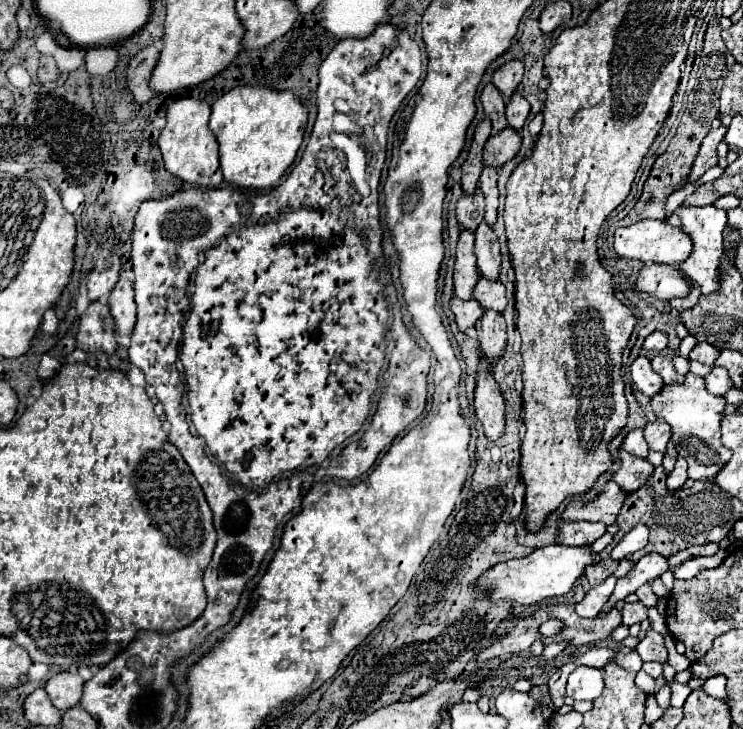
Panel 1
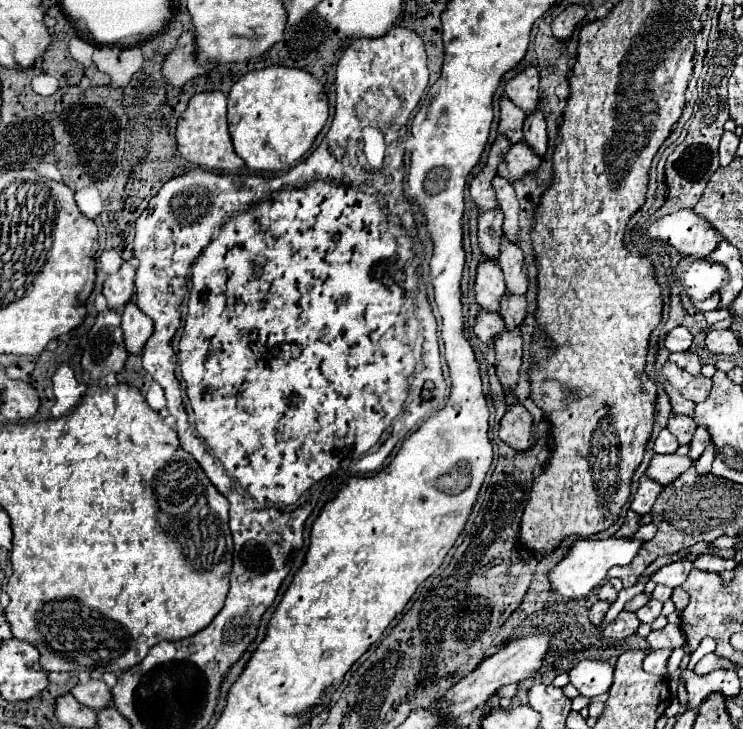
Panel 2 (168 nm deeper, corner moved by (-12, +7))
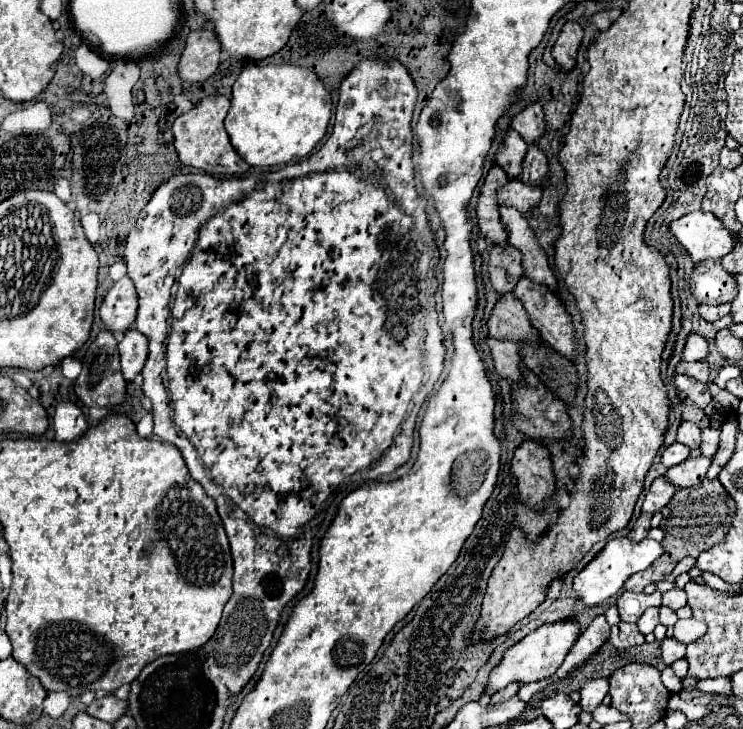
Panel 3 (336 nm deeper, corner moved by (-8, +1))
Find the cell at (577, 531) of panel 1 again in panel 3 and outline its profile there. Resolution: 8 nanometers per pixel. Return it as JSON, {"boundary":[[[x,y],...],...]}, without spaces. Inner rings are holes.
{"boundary":[[[642,513],[642,515],[638,517],[634,529],[628,533],[628,539],[632,539],[632,541],[642,541],[642,539],[646,539],[646,535],[648,535],[648,531],[650,531],[650,519],[652,519],[650,513]]]}

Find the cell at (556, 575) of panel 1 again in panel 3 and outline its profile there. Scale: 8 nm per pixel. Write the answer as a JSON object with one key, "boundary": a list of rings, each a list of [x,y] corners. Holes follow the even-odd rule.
{"boundary":[[[616,537],[612,541],[606,543],[606,547],[600,551],[600,555],[596,555],[576,577],[574,577],[574,591],[580,595],[580,599],[588,605],[588,607],[596,607],[600,603],[604,603],[606,599],[614,597],[622,587],[624,581],[638,573],[648,569],[660,555],[664,555],[664,549],[658,541],[654,539],[644,539],[640,543],[630,541],[628,537]]]}

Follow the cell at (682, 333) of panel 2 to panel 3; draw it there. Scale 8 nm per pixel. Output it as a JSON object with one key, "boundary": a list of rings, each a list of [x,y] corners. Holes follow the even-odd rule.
{"boundary":[[[692,333],[686,341],[686,349],[684,349],[684,361],[702,361],[708,357],[708,341],[696,333]]]}

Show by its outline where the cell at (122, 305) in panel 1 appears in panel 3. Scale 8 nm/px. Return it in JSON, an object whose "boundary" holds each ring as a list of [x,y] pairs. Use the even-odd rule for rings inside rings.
{"boundary":[[[136,329],[124,333],[124,339],[118,343],[122,375],[126,381],[134,381],[136,375],[142,371],[148,355],[148,341]]]}

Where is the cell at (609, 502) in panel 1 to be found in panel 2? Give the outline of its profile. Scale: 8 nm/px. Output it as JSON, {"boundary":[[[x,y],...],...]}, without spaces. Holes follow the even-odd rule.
{"boundary":[[[646,475],[640,477],[640,485],[638,485],[638,491],[636,491],[636,495],[634,495],[632,503],[630,503],[630,509],[632,509],[634,513],[638,513],[638,515],[650,513],[654,501],[656,501],[656,495],[658,495],[660,491],[662,491],[662,487],[660,487],[656,481],[652,481],[652,479],[646,477]]]}

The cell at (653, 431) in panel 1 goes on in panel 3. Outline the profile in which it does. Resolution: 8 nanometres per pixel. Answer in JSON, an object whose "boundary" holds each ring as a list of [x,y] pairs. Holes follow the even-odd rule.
{"boundary":[[[684,421],[684,423],[680,425],[680,429],[678,429],[678,441],[684,443],[684,445],[688,445],[690,449],[698,449],[700,443],[702,443],[702,437],[700,437],[700,429],[698,429],[698,425]]]}

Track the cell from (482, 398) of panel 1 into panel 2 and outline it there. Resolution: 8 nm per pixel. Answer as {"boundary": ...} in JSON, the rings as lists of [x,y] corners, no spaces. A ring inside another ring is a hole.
{"boundary":[[[518,399],[506,409],[500,421],[500,439],[510,447],[524,451],[532,445],[532,415],[520,405]]]}

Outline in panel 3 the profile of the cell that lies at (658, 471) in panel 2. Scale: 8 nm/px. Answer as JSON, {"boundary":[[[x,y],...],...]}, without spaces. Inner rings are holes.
{"boundary":[[[696,457],[696,459],[688,459],[672,469],[668,469],[668,473],[664,477],[668,477],[668,481],[672,481],[676,487],[696,487],[704,481],[708,467],[712,465],[712,457]]]}

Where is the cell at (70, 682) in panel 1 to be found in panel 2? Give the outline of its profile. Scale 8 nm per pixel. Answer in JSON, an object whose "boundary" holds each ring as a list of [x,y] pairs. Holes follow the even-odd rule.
{"boundary":[[[90,679],[88,683],[78,683],[70,691],[78,703],[84,703],[86,707],[98,711],[100,707],[106,707],[110,703],[110,687],[102,679]]]}

